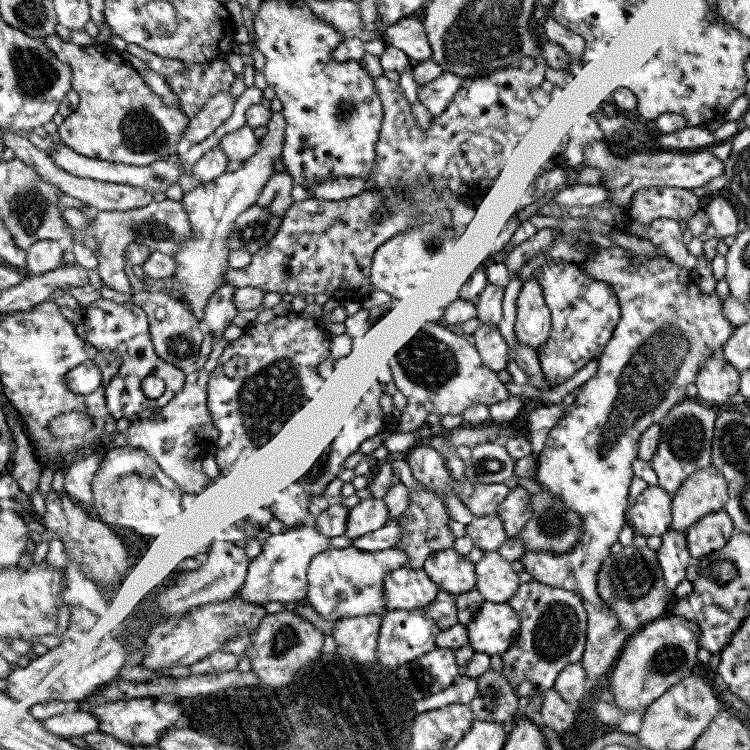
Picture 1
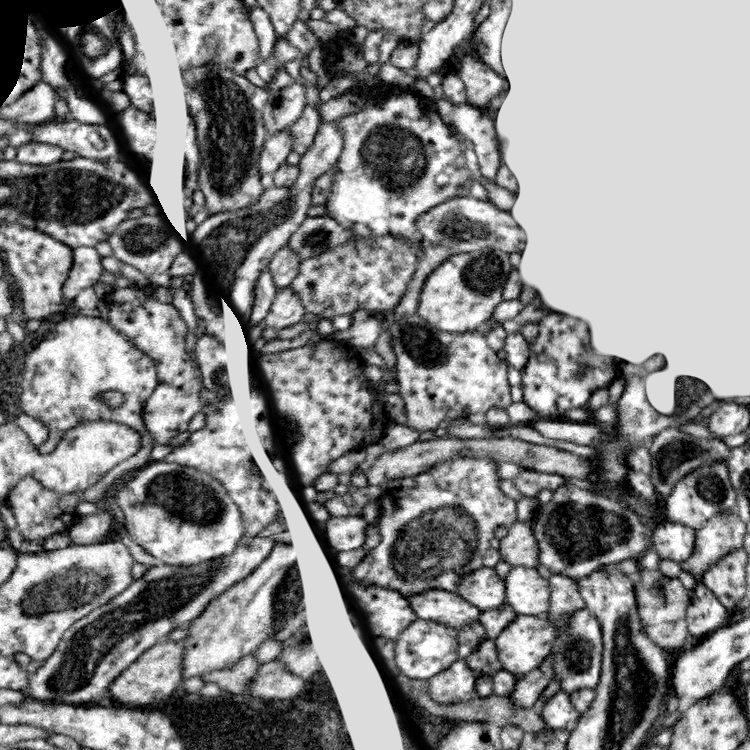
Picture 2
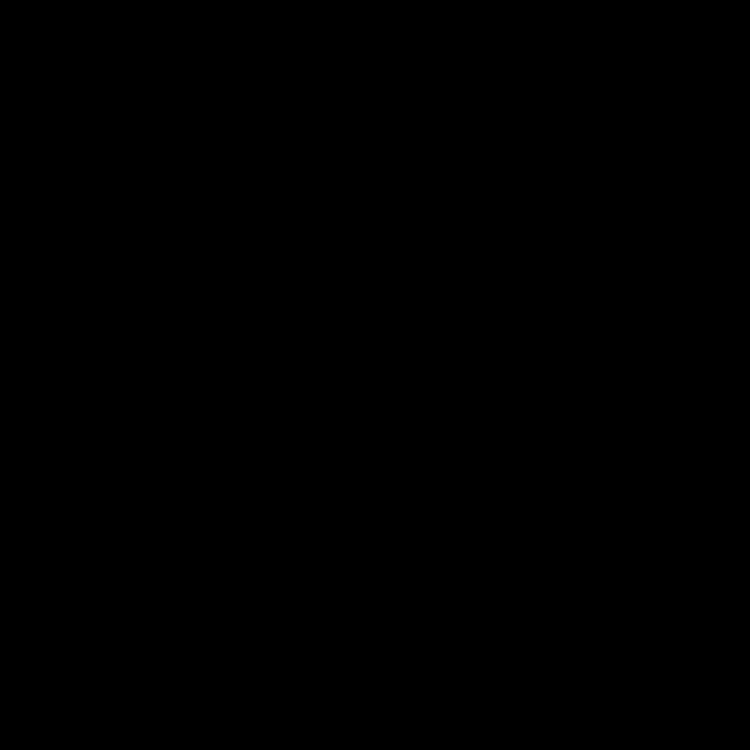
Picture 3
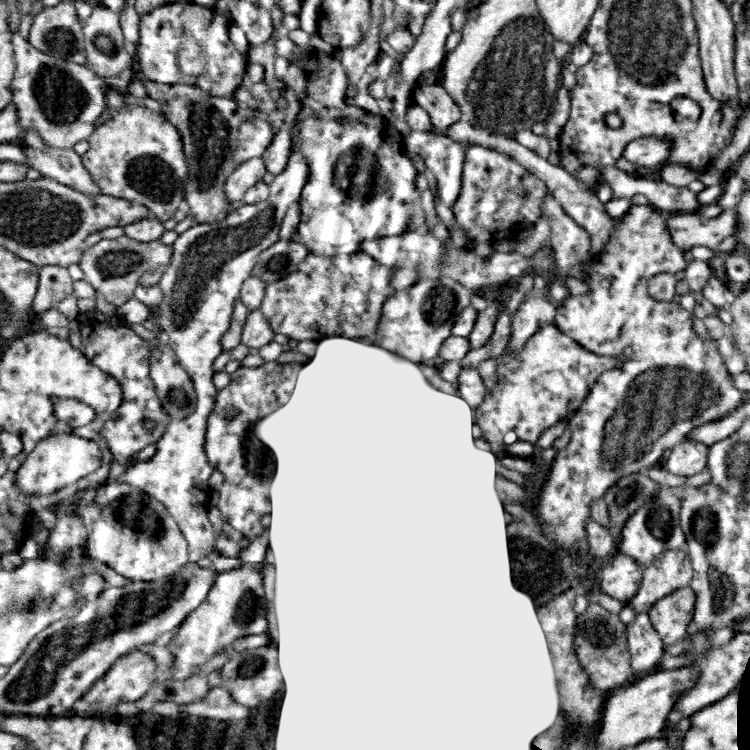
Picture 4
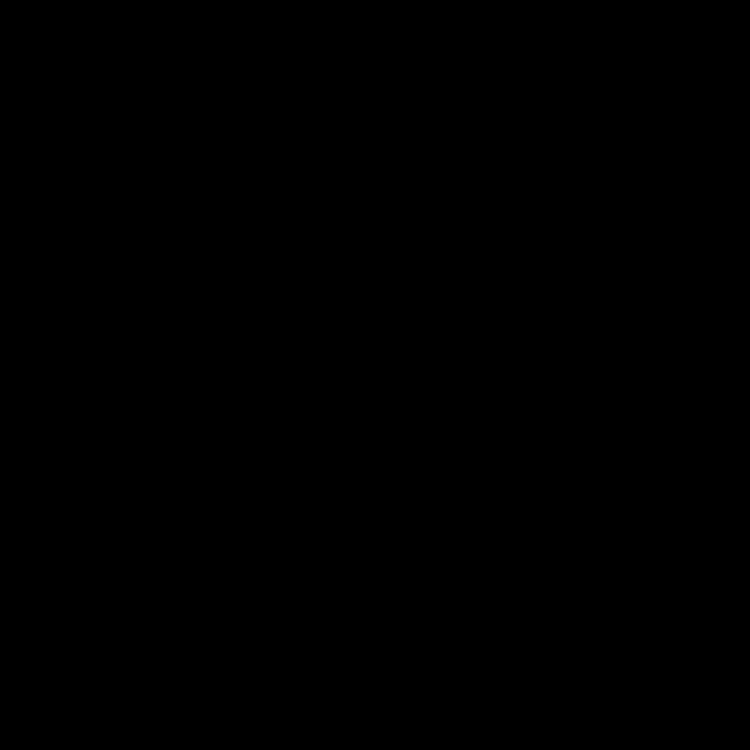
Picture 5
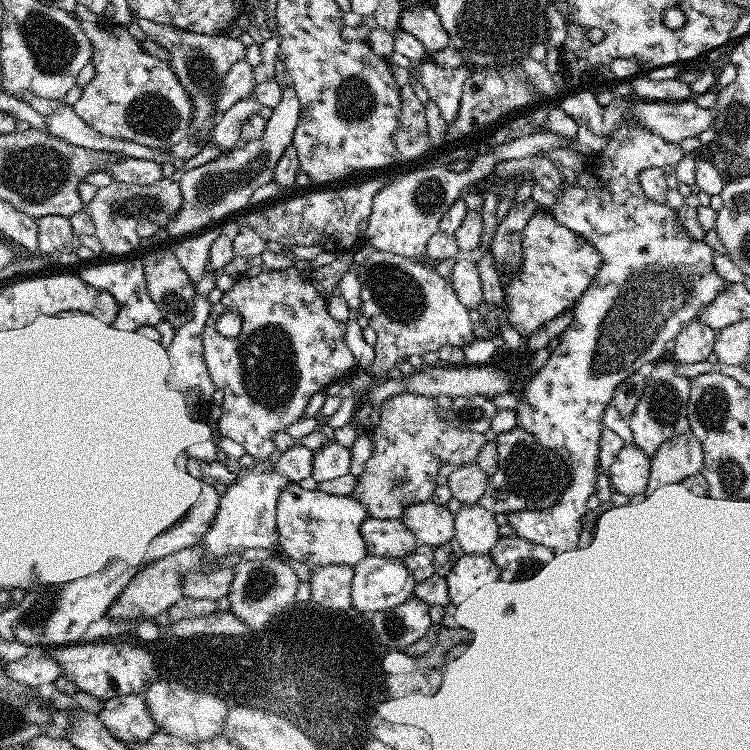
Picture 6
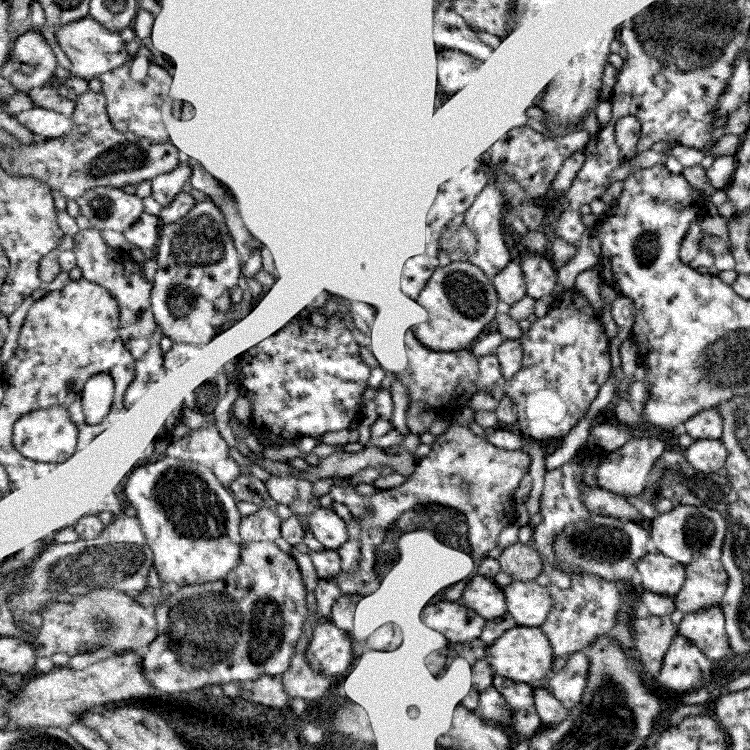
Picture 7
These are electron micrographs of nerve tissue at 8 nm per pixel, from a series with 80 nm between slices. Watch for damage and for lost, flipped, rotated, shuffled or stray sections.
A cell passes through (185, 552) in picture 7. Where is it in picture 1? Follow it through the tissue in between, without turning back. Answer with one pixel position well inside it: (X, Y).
(131, 489)

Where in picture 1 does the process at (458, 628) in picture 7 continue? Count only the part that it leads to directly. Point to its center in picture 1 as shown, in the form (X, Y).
(407, 589)

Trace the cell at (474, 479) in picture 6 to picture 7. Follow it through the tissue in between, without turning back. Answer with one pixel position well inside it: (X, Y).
(522, 563)

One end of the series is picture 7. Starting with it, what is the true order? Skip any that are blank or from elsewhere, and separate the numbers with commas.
7, 2, 4, 6, 1

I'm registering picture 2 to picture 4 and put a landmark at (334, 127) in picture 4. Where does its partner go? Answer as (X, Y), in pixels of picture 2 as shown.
(364, 102)

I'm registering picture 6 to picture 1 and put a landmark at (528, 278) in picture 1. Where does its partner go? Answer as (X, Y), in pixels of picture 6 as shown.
(507, 219)

